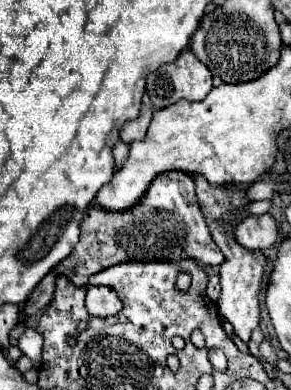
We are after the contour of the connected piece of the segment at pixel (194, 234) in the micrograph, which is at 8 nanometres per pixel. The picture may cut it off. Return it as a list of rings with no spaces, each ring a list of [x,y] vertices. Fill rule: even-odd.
[[[171,171],[161,173],[151,181],[143,199],[125,211],[107,211],[101,205],[91,205],[81,225],[81,239],[73,253],[63,259],[43,281],[33,289],[25,303],[23,313],[35,315],[49,305],[55,291],[55,279],[59,275],[69,277],[73,285],[87,285],[87,279],[117,263],[175,263],[181,259],[195,259],[201,265],[221,265],[223,253],[215,245],[195,195],[195,183],[191,173]],[[123,239],[123,241],[121,241]]]

